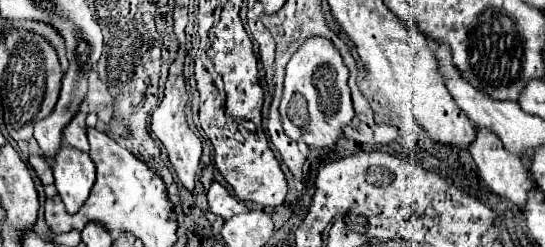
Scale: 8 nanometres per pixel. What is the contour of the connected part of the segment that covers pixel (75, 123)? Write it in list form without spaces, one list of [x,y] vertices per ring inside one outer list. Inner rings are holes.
[[[78,112],[72,120],[70,126],[66,126],[64,130],[64,140],[66,144],[88,152],[88,138],[86,138],[86,116],[88,112]]]

